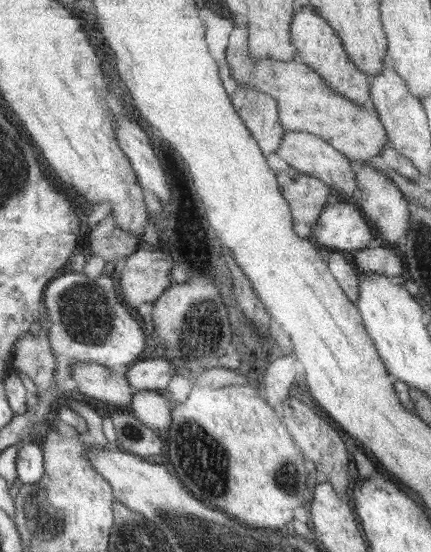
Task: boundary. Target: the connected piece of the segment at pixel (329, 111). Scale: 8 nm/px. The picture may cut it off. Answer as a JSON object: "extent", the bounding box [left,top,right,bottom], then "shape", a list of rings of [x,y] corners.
{"extent":[227,27,391,163],"shape":[[[235,27],[235,31],[231,33],[227,61],[233,73],[233,79],[245,89],[251,89],[253,85],[255,91],[271,95],[271,99],[275,99],[279,105],[279,117],[281,117],[285,131],[313,133],[315,137],[321,137],[329,145],[337,147],[337,151],[347,155],[353,163],[377,163],[379,161],[379,155],[391,141],[373,105],[367,105],[367,107],[353,105],[343,95],[337,95],[333,89],[329,89],[329,85],[321,79],[321,75],[315,73],[311,65],[299,59],[257,61],[255,57],[249,55],[247,37],[249,37],[247,27]]]}

